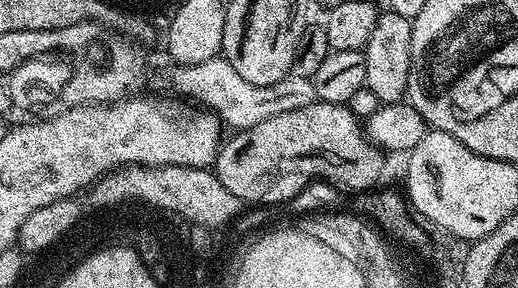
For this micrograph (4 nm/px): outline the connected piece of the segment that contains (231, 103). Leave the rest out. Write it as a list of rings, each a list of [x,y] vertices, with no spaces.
[[[216,56],[205,60],[201,64],[170,67],[167,78],[171,86],[179,94],[189,98],[196,98],[197,103],[210,110],[219,117],[224,127],[232,126],[232,131],[251,130],[257,124],[269,120],[271,116],[281,116],[283,112],[293,112],[297,108],[305,108],[316,101],[315,84],[312,79],[290,73],[277,83],[251,84],[233,68],[230,60],[223,56]]]

